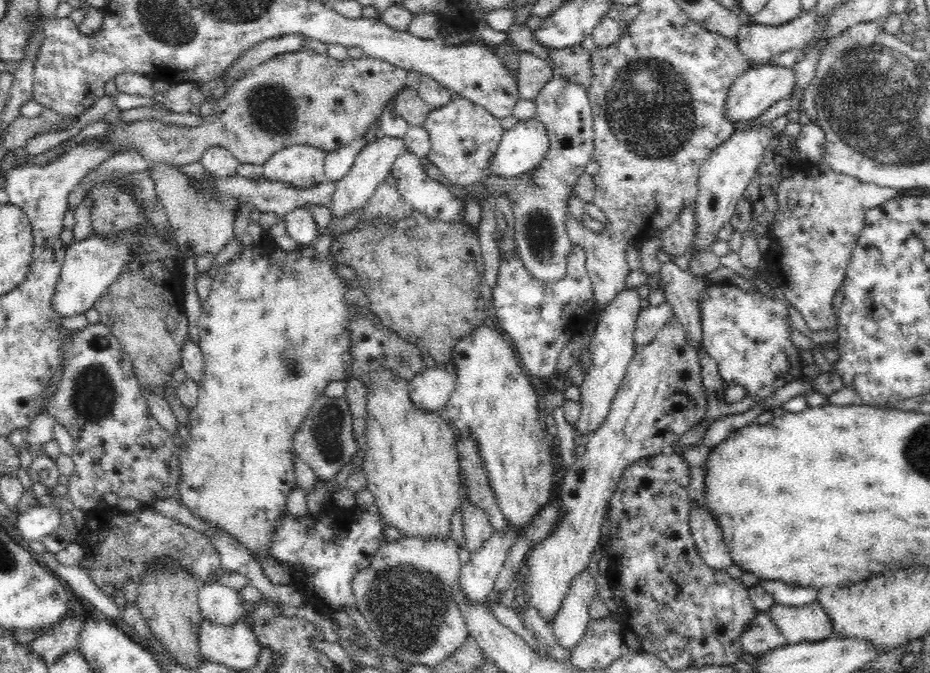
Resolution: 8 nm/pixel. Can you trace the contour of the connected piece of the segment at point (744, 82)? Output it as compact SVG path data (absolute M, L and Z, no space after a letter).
M770 64L758 67L752 66L750 69L745 70L742 76L736 78L730 86L724 105L726 118L729 118L734 124L752 120L763 114L778 100L789 98L794 85L795 74L791 68Z

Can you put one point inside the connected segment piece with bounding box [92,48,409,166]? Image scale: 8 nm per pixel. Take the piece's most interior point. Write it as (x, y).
(296, 98)

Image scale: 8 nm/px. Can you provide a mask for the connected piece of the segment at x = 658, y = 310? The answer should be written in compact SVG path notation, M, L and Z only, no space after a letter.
M665 301L658 306L649 305L639 313L634 332L635 346L646 346L650 344L656 333L676 318L671 305Z

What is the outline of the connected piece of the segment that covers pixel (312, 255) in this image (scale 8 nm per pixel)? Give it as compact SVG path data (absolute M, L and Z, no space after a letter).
M311 245L298 246L292 252L284 252L282 248L272 248L270 256L266 260L258 260L258 256L252 254L254 250L246 247L246 250L228 266L221 267L216 276L213 276L210 292L201 304L202 314L198 316L199 347L202 349L205 360L204 378L199 385L199 399L196 406L189 409L190 422L188 430L190 436L184 440L184 446L177 448L180 462L180 482L178 482L177 494L180 503L192 511L196 517L200 517L214 525L216 529L222 529L224 533L230 534L238 539L244 547L248 548L254 556L271 556L271 534L273 528L279 523L280 517L284 516L286 510L286 499L288 493L296 488L299 475L295 471L294 463L297 458L293 449L293 436L298 427L303 423L304 417L312 406L312 403L325 394L326 385L330 382L346 381L354 377L352 372L352 355L350 354L349 325L355 318L352 305L346 303L346 292L350 288L359 286L357 279L353 282L344 281L336 275L335 262L329 255L325 260L319 260L316 248Z

